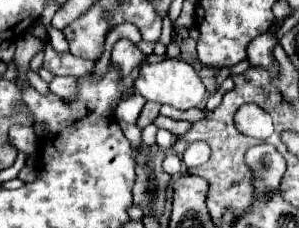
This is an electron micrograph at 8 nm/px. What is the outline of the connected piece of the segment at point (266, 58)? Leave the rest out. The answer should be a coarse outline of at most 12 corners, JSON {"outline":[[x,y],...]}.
{"outline":[[260,35],[248,47],[248,61],[264,65],[270,75],[278,73],[272,51],[274,35]]}

